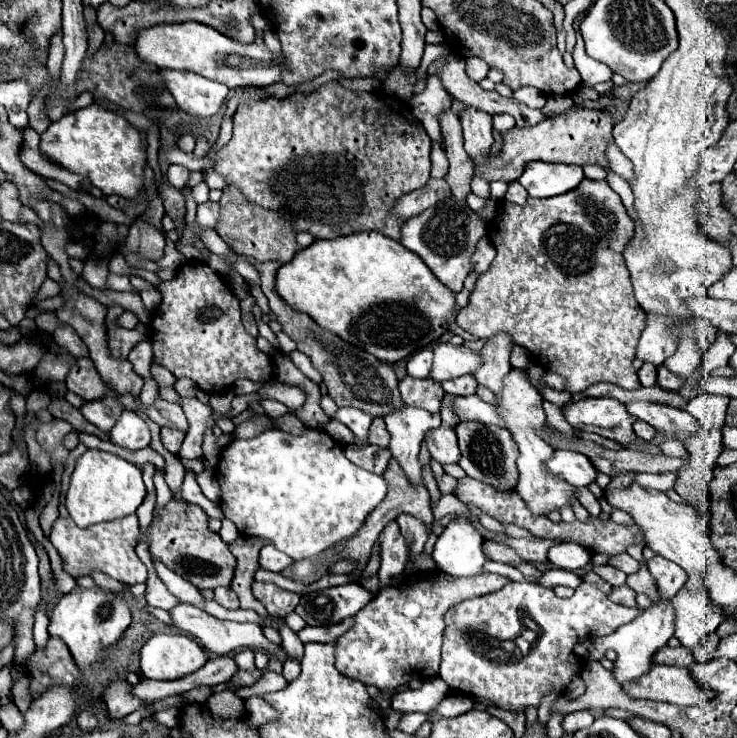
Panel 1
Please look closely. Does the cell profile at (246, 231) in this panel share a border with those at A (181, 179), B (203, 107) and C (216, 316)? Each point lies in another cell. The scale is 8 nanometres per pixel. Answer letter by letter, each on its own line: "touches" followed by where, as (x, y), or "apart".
A: apart
B: apart
C: apart

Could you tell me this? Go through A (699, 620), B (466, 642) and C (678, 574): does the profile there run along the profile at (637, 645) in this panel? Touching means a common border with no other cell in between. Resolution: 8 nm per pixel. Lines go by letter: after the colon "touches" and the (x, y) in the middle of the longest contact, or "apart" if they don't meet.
A: touches (676, 616)
B: touches (600, 636)
C: touches (664, 595)

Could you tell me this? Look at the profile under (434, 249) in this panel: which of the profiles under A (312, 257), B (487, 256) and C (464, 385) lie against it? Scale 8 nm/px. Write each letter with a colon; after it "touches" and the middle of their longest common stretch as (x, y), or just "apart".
A: touches (427, 266)
B: touches (475, 251)
C: apart

